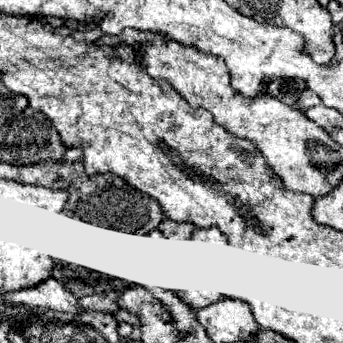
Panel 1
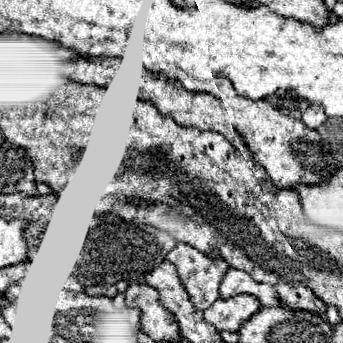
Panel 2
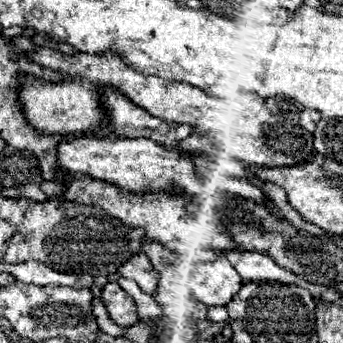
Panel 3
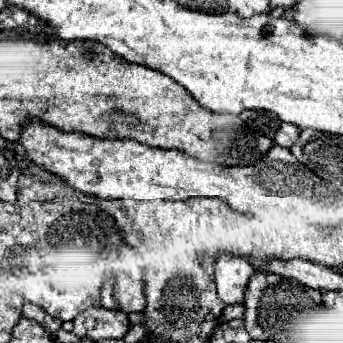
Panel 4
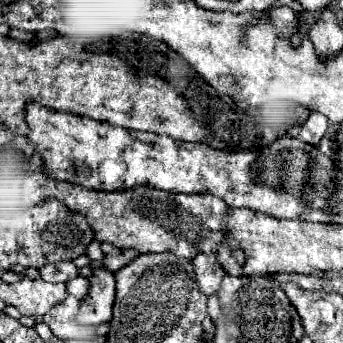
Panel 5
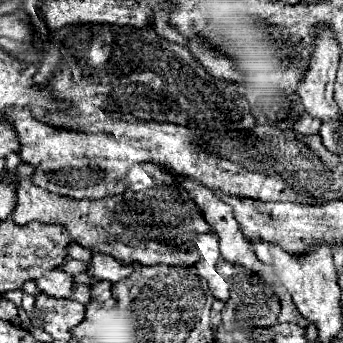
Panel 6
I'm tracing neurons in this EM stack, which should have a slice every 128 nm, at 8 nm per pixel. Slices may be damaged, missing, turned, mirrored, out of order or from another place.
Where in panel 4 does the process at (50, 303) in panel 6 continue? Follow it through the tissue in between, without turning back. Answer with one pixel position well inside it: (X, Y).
(96, 323)

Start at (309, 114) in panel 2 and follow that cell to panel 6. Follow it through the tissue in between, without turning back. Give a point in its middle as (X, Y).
(306, 125)

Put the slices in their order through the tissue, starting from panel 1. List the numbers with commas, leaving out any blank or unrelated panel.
1, 2, 3, 4, 5, 6

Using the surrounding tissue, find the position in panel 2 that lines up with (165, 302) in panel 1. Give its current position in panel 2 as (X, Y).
(179, 294)

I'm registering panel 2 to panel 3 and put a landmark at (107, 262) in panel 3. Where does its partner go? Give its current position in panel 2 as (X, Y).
(125, 268)

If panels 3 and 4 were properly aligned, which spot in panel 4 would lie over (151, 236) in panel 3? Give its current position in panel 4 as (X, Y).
(159, 229)

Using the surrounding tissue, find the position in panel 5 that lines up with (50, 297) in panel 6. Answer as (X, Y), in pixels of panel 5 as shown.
(43, 285)

